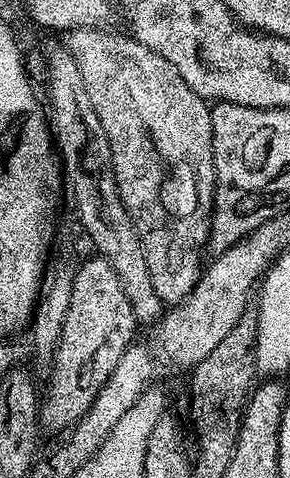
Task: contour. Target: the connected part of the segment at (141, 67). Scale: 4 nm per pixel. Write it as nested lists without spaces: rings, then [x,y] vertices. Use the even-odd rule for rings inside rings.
[[[86,28],[84,30],[70,30],[67,34],[67,45],[71,56],[79,64],[79,73],[83,76],[83,85],[87,87],[87,96],[91,99],[91,108],[95,108],[95,116],[99,116],[99,124],[103,124],[103,132],[107,132],[107,144],[111,148],[111,160],[113,161],[113,175],[117,185],[117,194],[123,200],[123,208],[127,208],[127,216],[131,216],[133,227],[143,248],[143,256],[147,260],[147,272],[151,272],[151,284],[155,284],[155,292],[161,298],[166,307],[172,308],[180,305],[188,298],[189,293],[197,287],[197,282],[203,273],[203,261],[201,262],[201,249],[206,249],[209,240],[209,220],[213,216],[213,185],[215,180],[215,168],[213,167],[213,133],[211,132],[211,106],[204,98],[201,98],[187,83],[183,76],[175,72],[159,52],[151,52],[143,44],[139,44],[128,33],[112,34],[109,28]]]

